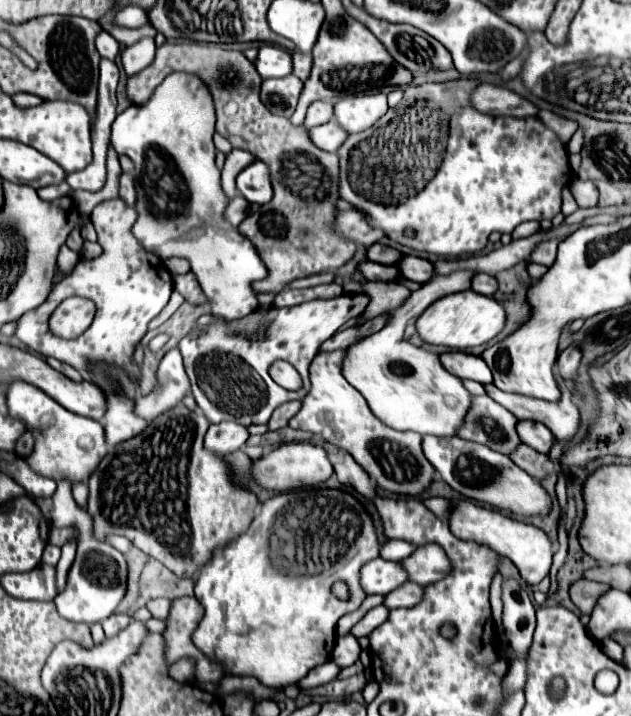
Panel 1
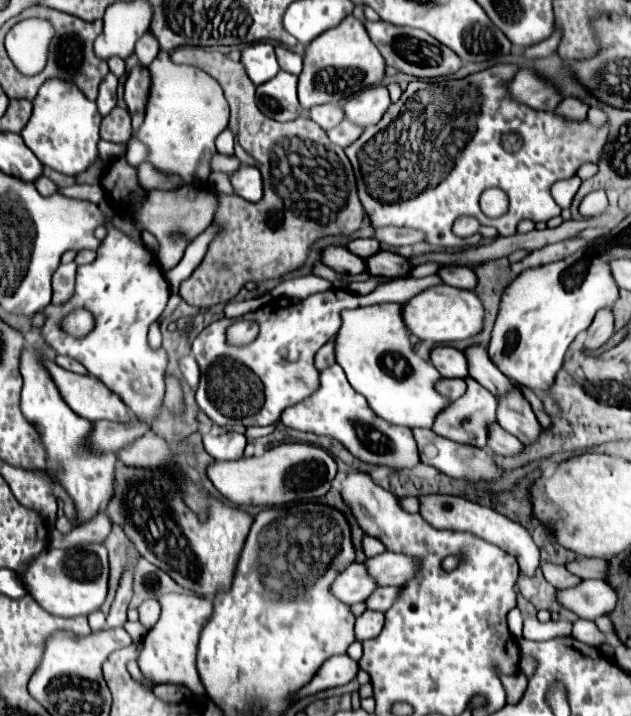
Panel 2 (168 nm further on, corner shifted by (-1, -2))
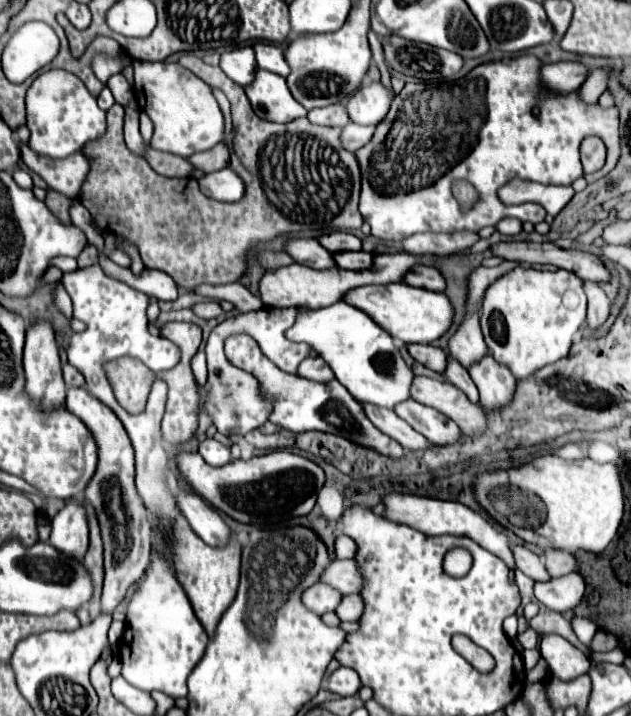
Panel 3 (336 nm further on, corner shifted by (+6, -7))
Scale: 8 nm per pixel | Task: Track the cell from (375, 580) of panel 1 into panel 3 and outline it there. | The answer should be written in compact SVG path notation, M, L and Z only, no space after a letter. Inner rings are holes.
M314 583L310 589L306 589L302 593L302 603L316 615L334 611L340 599L342 599L342 595L336 589L330 589L328 585L322 585L322 583Z

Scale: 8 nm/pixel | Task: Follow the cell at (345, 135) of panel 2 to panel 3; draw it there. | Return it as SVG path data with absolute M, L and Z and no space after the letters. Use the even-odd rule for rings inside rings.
M348 123L342 131L342 145L346 145L346 149L350 149L350 151L358 151L360 147L364 147L372 139L374 131L376 131L374 125L364 127L364 125Z

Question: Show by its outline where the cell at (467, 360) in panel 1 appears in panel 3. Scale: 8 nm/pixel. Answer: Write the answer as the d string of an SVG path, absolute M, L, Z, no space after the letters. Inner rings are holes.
M408 345L408 353L414 357L414 361L426 365L428 369L436 373L444 373L446 369L446 351L432 347L432 345Z

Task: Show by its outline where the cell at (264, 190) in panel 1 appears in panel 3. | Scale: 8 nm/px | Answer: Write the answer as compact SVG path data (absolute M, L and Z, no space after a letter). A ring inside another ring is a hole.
M224 167L220 171L208 173L208 175L200 177L198 183L200 183L202 193L206 197L216 199L216 201L232 203L232 201L242 199L242 193L244 193L242 179L230 167Z

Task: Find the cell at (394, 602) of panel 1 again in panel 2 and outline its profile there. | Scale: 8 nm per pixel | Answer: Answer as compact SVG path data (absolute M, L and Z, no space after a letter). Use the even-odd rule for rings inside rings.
M397 586L377 588L377 592L373 592L373 596L369 596L369 600L367 600L367 608L387 612L397 602L399 594L401 594L401 588L397 588Z

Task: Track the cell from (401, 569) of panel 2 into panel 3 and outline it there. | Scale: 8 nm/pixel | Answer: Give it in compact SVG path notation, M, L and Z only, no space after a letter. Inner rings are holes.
M334 559L322 571L320 583L326 583L326 585L334 587L342 595L346 595L346 593L360 593L360 589L362 589L362 575L358 571L356 561L350 561L350 559L338 561L338 559Z

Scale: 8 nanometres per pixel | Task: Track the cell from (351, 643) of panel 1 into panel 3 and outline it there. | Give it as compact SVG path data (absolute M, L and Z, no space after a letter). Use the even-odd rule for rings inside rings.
M348 667L336 669L328 679L328 689L340 697L352 697L358 693L360 687L362 687L362 683L360 683L358 673Z

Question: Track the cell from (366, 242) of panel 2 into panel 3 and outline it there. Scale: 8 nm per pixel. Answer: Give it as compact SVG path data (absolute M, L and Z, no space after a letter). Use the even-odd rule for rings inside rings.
M334 231L328 235L318 237L318 243L328 249L330 253L340 253L340 251L358 251L362 249L362 241L358 237L354 237L352 233L342 233L342 231Z

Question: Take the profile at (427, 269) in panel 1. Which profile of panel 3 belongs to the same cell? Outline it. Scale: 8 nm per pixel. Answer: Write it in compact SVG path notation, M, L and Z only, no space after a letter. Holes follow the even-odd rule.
M344 251L334 255L334 263L340 265L340 269L352 269L352 271L368 269L370 261L372 261L372 253L366 251Z

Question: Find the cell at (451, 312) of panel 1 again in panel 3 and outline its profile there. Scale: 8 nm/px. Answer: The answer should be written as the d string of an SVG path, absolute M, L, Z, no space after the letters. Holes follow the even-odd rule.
M388 283L388 285L362 285L350 289L342 301L356 305L358 309L370 313L372 321L386 329L394 339L408 343L432 343L442 337L452 323L452 305L444 293L434 293L406 283Z

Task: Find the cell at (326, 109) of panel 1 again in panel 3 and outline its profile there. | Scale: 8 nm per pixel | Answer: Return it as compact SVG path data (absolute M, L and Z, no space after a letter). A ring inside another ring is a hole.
M340 103L320 107L320 109L310 109L308 119L314 125L328 125L328 127L344 127L350 121L344 105L340 105Z

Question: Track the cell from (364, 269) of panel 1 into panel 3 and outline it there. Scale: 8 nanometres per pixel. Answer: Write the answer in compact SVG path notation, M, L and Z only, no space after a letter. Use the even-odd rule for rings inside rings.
M288 239L286 241L286 253L296 263L312 267L312 269L330 269L330 267L334 267L332 253L326 251L322 245L318 245L316 239Z

